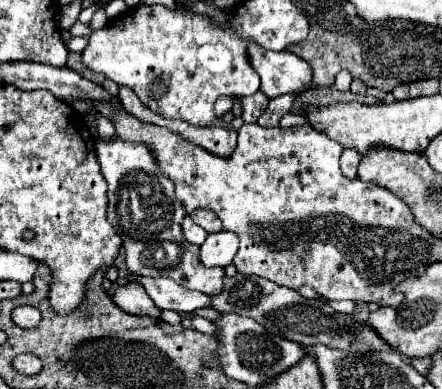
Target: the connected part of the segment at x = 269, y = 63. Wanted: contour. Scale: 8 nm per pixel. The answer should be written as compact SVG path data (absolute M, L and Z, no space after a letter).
M250 42L246 52L250 52L250 64L258 72L262 92L266 92L268 98L306 90L312 72L310 66L296 54L272 52L256 42Z

